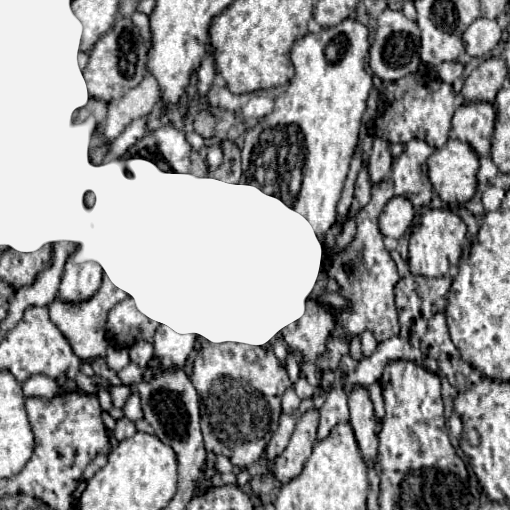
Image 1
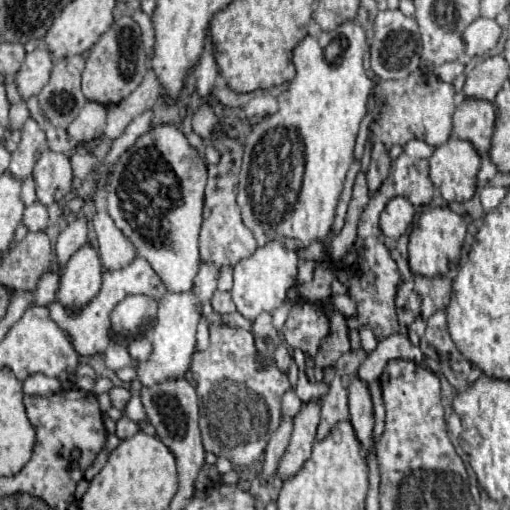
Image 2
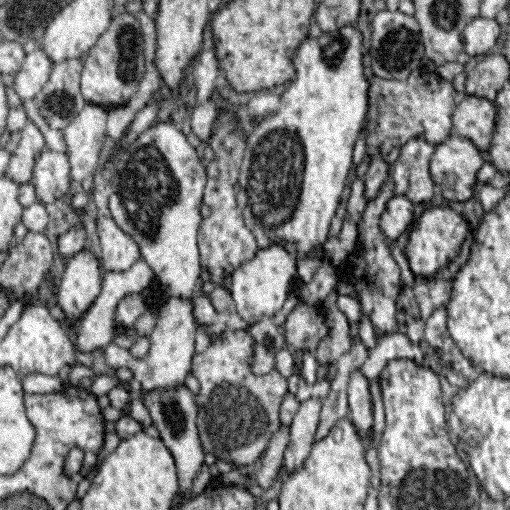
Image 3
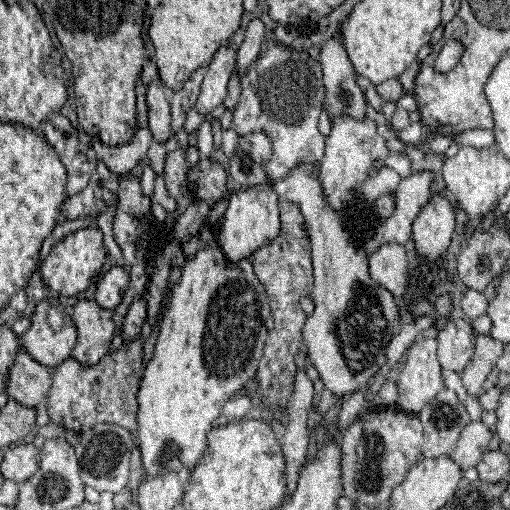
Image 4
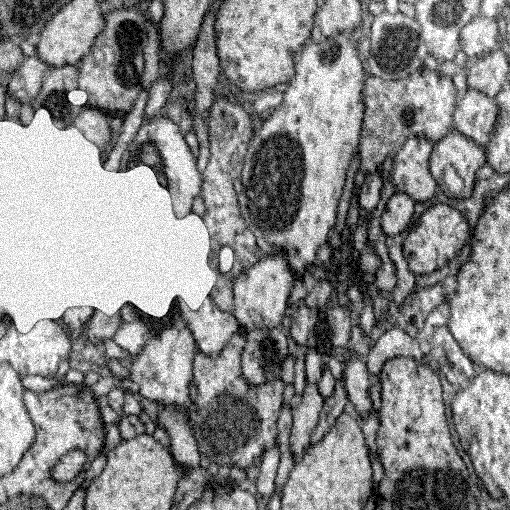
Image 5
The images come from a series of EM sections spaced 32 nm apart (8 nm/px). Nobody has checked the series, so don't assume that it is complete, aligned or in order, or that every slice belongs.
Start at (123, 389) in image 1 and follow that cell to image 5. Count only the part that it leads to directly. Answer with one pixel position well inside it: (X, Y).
(116, 395)

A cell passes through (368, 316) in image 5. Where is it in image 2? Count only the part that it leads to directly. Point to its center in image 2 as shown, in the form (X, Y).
(369, 341)

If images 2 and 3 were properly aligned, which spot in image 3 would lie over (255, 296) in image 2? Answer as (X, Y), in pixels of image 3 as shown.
(255, 296)

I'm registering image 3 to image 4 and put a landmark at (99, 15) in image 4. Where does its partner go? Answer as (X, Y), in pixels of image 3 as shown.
(423, 487)

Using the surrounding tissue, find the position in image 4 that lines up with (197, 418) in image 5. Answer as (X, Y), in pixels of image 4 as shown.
(321, 95)

